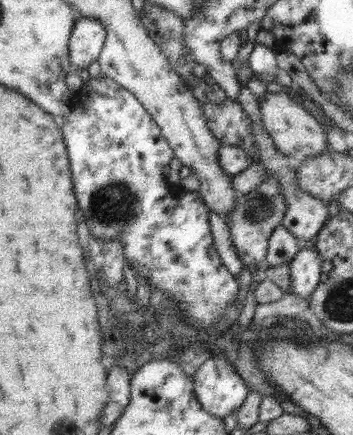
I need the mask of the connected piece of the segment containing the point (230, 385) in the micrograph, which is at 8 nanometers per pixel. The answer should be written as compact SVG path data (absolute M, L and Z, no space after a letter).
M207 358L196 368L191 380L200 407L222 419L238 410L249 394L240 376L224 359Z

